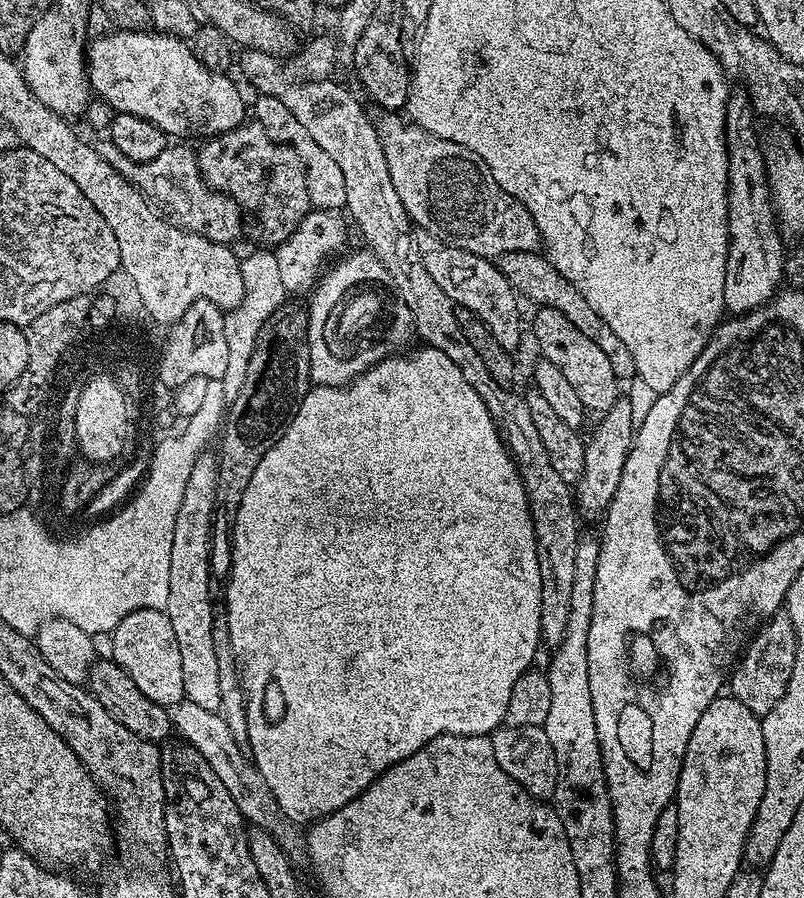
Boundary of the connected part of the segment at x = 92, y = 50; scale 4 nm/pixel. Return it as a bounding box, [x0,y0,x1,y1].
[86,30,246,137]

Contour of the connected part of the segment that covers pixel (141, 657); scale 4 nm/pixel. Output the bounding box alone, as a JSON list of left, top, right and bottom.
[110,608,185,706]

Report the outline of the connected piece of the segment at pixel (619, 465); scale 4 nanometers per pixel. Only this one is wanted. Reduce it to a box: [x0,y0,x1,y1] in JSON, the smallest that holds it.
[574,398,638,517]

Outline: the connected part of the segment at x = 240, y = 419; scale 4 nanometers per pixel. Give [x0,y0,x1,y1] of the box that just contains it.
[212,306,311,581]

